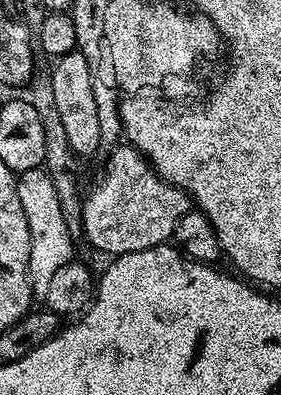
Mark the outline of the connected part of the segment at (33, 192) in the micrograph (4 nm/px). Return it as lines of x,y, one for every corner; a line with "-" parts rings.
43,168
31,169
19,174
16,179
18,199
22,199
22,211
26,211
26,223
30,227
30,259
28,260
28,278
32,284
32,292
43,299
46,287
50,287
50,278
66,263
73,260
74,246
70,234
66,231
65,220
62,219
58,194
51,175

